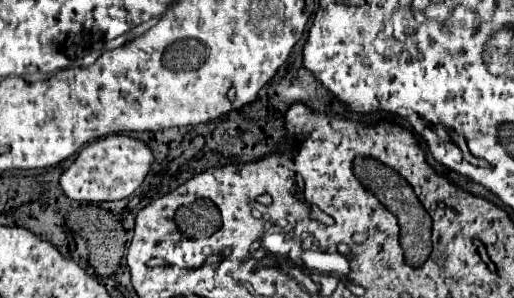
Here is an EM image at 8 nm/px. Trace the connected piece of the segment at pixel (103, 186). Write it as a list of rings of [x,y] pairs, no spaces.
[[[117,135],[85,145],[69,169],[61,175],[61,189],[75,201],[117,201],[129,197],[145,179],[153,165],[151,149],[137,139]]]

